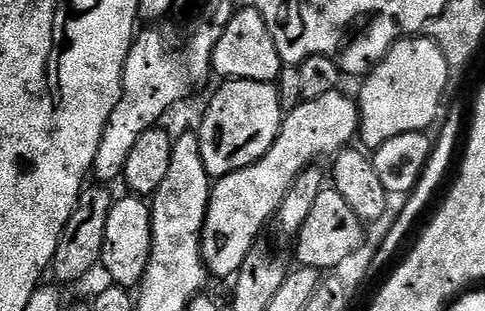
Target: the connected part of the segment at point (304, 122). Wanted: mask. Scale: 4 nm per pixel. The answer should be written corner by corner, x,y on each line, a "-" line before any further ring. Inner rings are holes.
343,90
326,93
326,97
305,99
298,105
298,109
287,112
280,120
280,132
270,145
270,149
254,165
246,165
246,169
238,169
229,175
219,176
212,184
212,196
208,202
206,221
202,229
202,257
208,266
209,276
231,280
240,270
242,261
257,246
264,226
275,220
276,213
283,203
283,199
290,193
291,186
298,176
310,166
319,164
320,159
331,160
340,151
347,148
357,138
360,129
360,109
355,98
347,99

